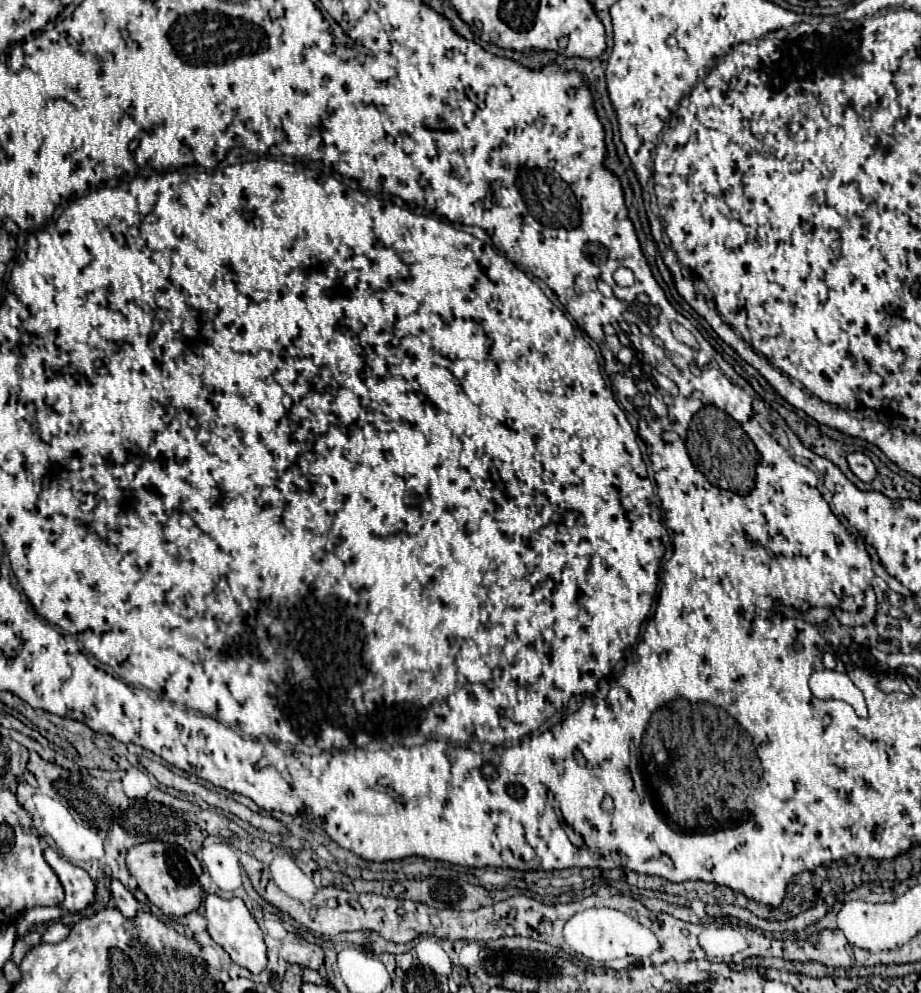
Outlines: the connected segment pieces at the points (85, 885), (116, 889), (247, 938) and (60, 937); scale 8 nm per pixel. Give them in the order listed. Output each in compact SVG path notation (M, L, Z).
M46 849L44 857L46 857L48 865L54 869L54 873L58 875L60 883L64 885L66 897L62 901L62 907L66 911L72 911L72 913L82 911L82 909L86 909L88 905L94 903L96 885L94 885L94 881L90 879L90 875L84 869L68 863L54 849Z
M112 881L112 897L116 907L120 909L120 913L128 919L134 919L138 915L138 901L136 897L120 883L120 881Z
M218 895L206 897L206 919L208 919L208 933L210 937L224 947L224 951L232 957L234 963L246 967L252 973L260 973L266 967L266 945L262 939L262 931L256 919L250 915L242 899L222 899Z
M56 921L56 923L48 925L48 929L46 929L46 933L44 933L44 941L46 941L46 943L60 943L60 941L64 941L68 935L70 935L70 927L64 925L62 921Z

